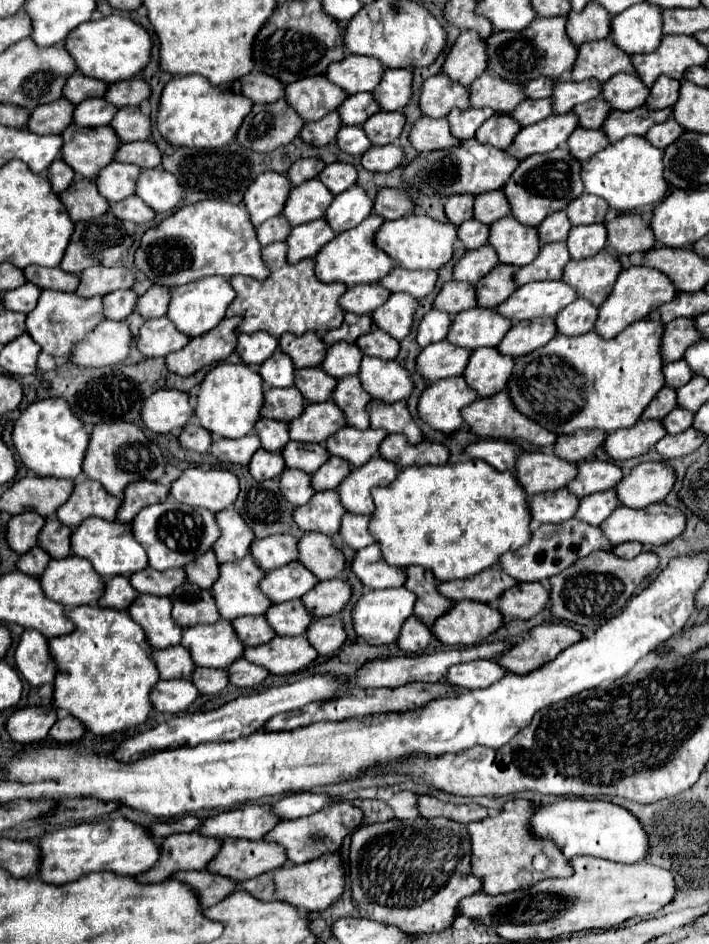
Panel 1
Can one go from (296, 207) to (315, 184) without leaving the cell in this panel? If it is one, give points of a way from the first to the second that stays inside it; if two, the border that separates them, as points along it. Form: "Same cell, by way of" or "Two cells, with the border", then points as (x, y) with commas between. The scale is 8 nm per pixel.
Same cell, by way of (300, 197)

